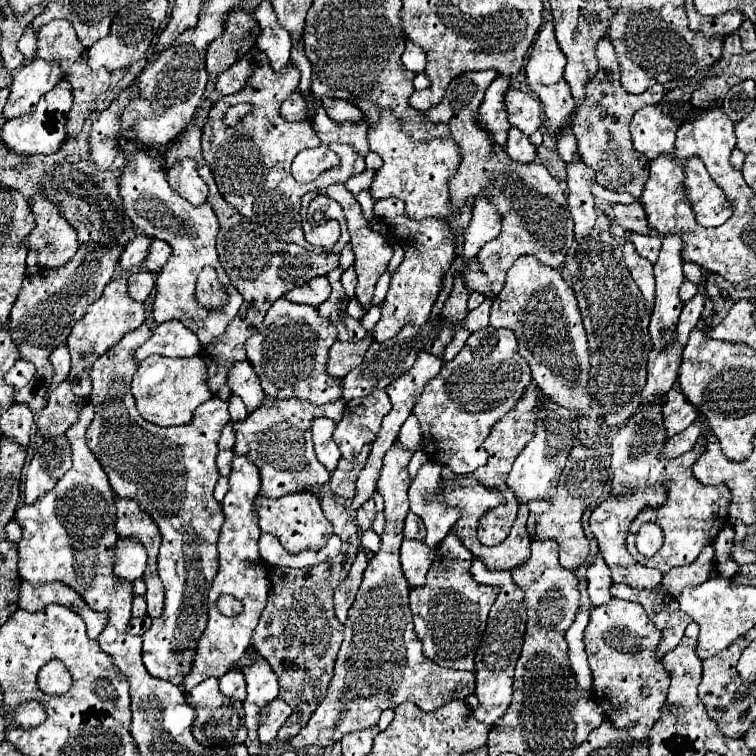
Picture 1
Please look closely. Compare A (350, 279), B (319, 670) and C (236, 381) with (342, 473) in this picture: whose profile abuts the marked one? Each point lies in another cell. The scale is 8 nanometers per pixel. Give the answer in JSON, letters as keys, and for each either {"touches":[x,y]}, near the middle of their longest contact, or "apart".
{"A":"apart","B":{"touches":[335,496]},"C":"apart"}

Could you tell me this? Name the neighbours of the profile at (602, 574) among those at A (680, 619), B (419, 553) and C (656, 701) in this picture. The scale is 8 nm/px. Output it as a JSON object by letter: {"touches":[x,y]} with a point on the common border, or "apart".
{"A":{"touches":[610,591]},"B":"apart","C":{"touches":[604,603]}}

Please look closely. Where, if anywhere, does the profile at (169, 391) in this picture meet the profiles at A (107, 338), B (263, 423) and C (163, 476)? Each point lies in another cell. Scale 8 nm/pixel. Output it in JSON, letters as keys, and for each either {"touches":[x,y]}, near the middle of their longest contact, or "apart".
{"A":"apart","B":"apart","C":{"touches":[153,422]}}

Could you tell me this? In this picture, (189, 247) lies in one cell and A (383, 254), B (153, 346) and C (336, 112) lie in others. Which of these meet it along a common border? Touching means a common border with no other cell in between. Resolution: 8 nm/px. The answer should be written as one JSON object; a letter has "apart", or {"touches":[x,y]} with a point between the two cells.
{"A":"apart","B":{"touches":[185,327]},"C":"apart"}

